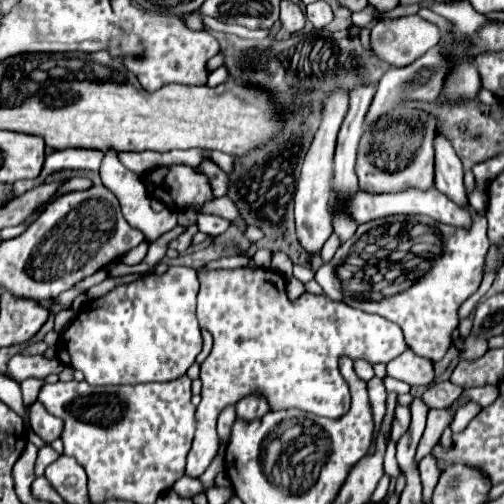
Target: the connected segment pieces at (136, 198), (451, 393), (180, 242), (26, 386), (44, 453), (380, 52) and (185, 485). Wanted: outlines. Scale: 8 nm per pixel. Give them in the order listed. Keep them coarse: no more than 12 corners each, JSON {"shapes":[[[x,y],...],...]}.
{"shapes":[[[104,154],[102,184],[120,200],[132,228],[152,242],[178,224],[178,214],[150,208],[142,178]],[[434,382],[422,394],[428,408],[448,408],[464,388]],[[186,226],[186,230],[170,242],[180,254],[188,250],[198,228]],[[28,378],[20,384],[24,406],[38,398],[44,380]],[[50,446],[38,450],[34,474],[42,476],[46,466],[58,458]],[[416,16],[378,20],[372,52],[408,66],[440,42],[440,30]],[[182,476],[174,484],[181,497],[192,498],[202,492],[198,478]]]}

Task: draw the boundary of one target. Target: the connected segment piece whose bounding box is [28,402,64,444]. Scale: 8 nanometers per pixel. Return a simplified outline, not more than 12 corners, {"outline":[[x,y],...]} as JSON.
{"outline":[[40,402],[30,412],[32,430],[46,444],[60,438],[64,420]]}

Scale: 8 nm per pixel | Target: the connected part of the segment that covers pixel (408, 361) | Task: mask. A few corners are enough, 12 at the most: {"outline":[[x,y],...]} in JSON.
{"outline":[[408,348],[388,362],[388,376],[428,386],[432,362]]}

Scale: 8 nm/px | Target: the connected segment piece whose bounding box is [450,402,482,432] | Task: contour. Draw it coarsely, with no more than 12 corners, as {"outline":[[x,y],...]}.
{"outline":[[476,402],[458,408],[450,430],[464,430],[482,408]]}

